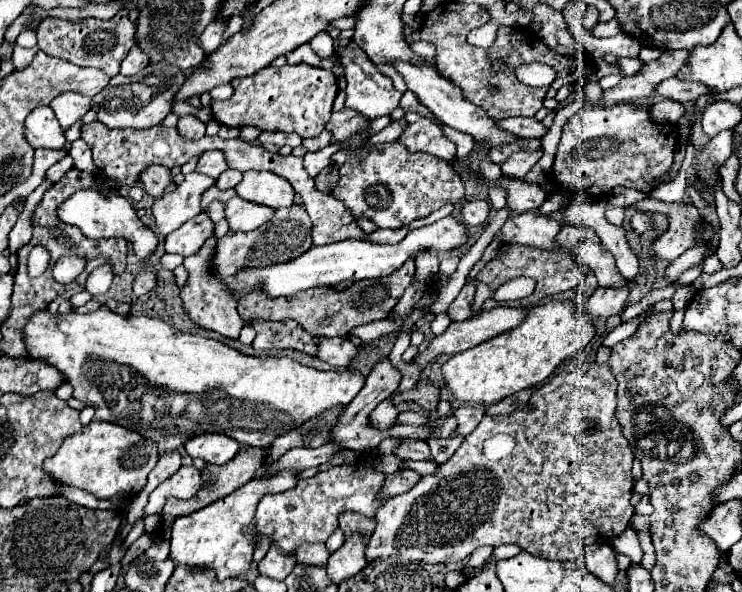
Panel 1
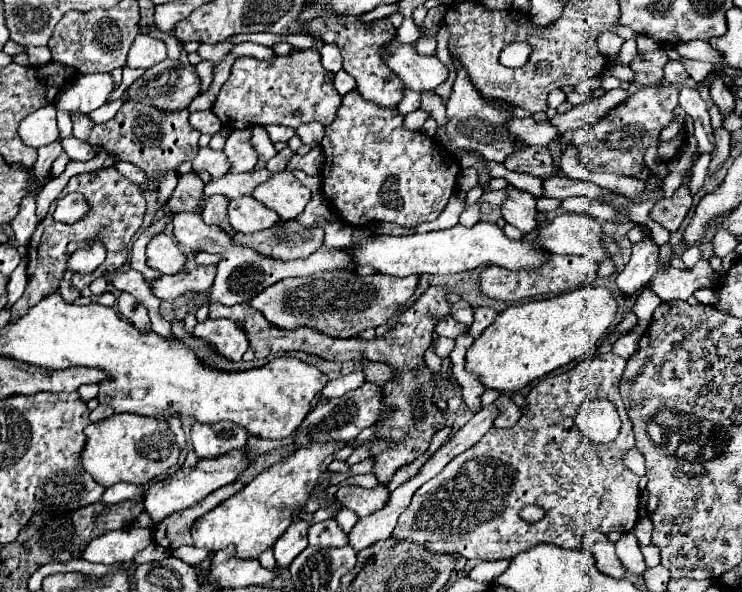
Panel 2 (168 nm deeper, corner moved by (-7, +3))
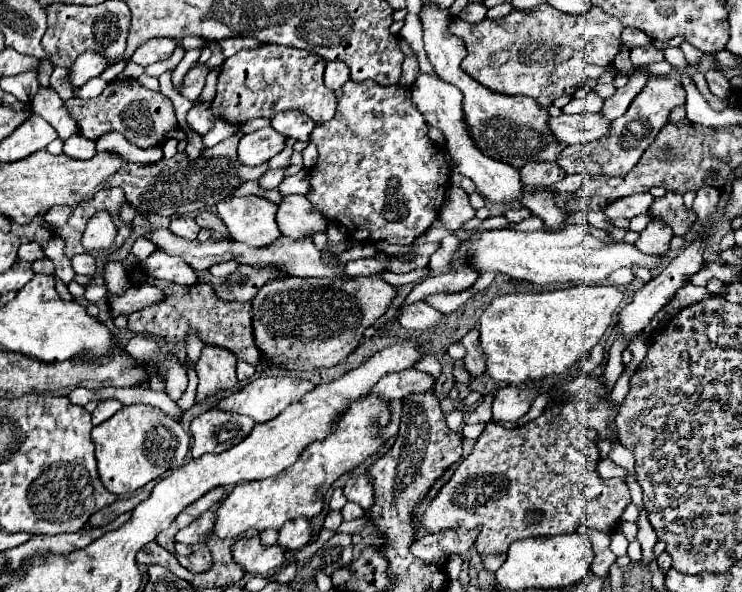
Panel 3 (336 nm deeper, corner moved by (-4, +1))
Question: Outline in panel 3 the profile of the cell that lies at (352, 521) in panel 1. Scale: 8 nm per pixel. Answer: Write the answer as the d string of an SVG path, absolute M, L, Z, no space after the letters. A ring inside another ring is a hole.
M354 475L348 479L348 483L344 485L344 495L348 497L348 501L358 503L362 509L370 509L374 503L374 491L372 491L372 483L370 477L364 475Z

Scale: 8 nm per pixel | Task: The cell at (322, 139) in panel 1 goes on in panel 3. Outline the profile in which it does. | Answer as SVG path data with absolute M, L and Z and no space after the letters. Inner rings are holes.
M292 109L292 111L276 113L274 119L272 119L272 127L278 133L282 133L286 137L292 137L296 141L308 141L316 123L304 111Z

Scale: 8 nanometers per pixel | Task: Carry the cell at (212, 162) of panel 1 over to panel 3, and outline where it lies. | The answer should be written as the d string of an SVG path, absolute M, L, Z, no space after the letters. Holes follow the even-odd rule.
M272 127L248 133L238 143L238 161L242 165L262 165L278 155L286 145L286 137Z

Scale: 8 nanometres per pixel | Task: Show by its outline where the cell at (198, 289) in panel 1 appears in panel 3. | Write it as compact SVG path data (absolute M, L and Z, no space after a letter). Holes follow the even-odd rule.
M204 347L196 363L196 375L200 379L196 403L202 403L236 385L236 357L228 355L228 351L220 351L220 347Z

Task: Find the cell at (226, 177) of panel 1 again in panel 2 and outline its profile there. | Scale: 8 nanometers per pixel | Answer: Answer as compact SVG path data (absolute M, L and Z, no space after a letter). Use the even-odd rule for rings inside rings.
M213 195L203 211L203 221L207 225L219 225L228 216L229 203L230 200L225 195Z

